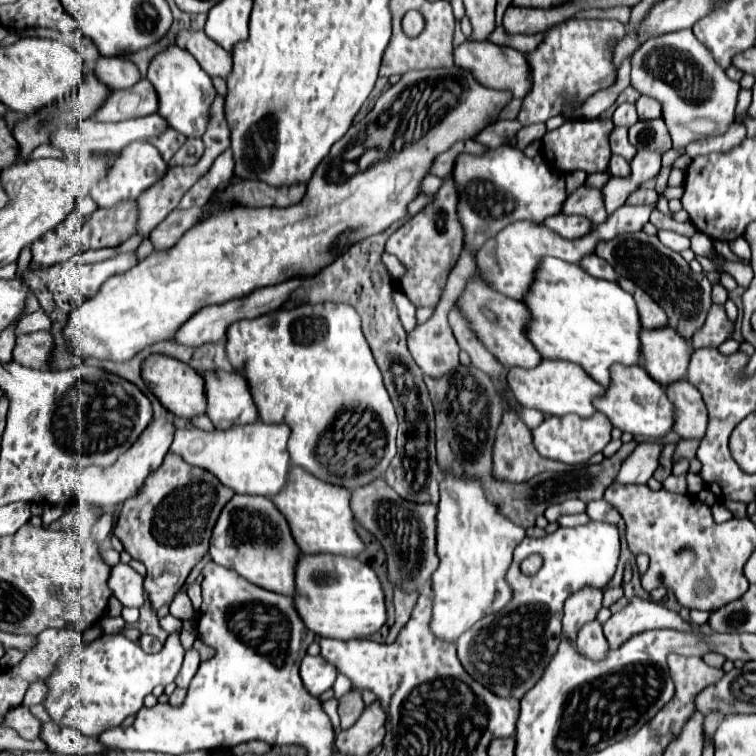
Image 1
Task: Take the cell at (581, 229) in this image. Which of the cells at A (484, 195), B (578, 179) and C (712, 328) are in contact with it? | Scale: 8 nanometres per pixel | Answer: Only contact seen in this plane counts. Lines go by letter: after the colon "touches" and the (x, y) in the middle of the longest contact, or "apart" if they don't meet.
A: touches (551, 216)
B: apart
C: apart

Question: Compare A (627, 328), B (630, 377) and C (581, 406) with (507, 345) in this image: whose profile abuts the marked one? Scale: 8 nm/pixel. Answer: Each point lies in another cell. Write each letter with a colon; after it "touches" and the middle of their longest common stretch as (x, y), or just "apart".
A: touches (526, 329)
B: apart
C: touches (525, 366)

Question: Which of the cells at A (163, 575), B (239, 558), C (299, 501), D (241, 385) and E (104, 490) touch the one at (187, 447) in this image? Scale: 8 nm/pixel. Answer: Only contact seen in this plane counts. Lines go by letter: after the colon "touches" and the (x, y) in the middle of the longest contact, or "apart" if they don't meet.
A: touches (204, 470)
B: touches (253, 494)
C: touches (284, 483)
D: touches (236, 425)
E: touches (172, 440)

